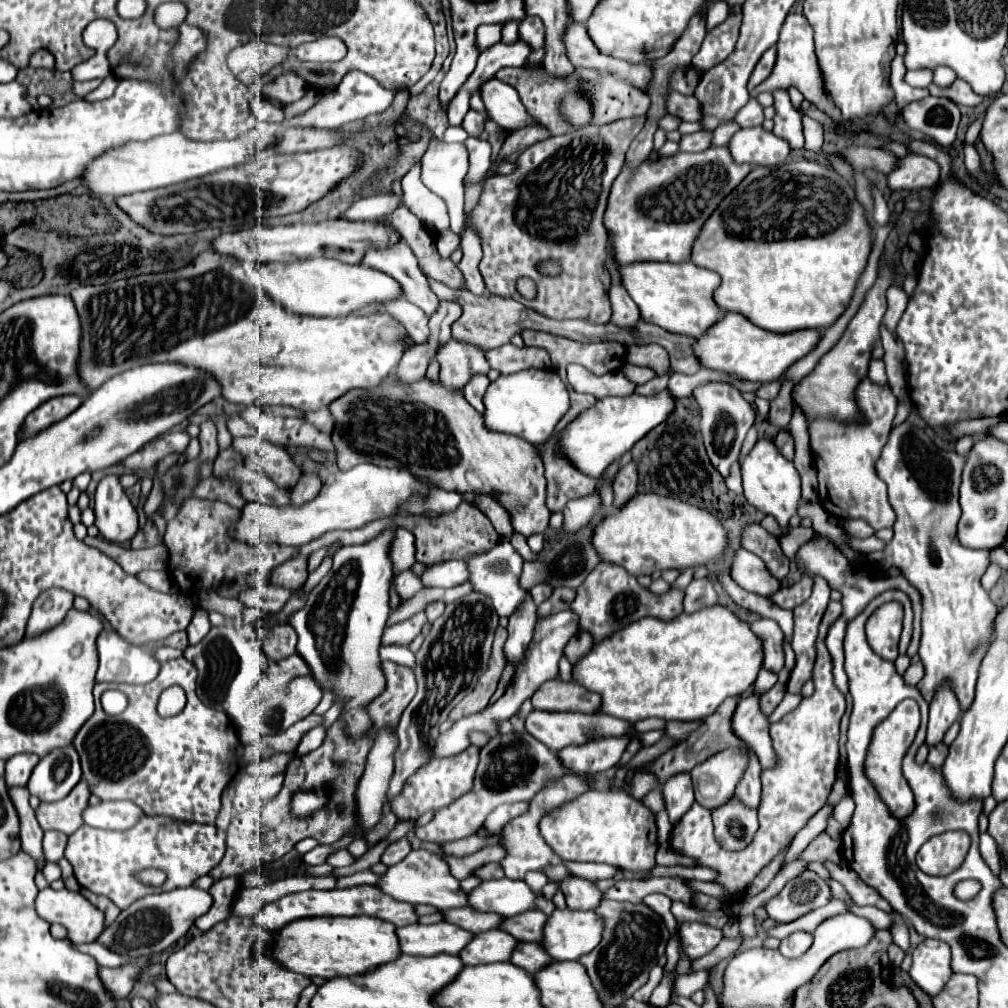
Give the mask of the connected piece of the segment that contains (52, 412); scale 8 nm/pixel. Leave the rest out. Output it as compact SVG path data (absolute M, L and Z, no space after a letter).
M57 396L49 402L45 402L43 406L39 406L35 412L31 412L25 418L25 424L21 430L21 440L31 438L31 436L39 434L41 430L49 428L51 424L67 418L73 410L79 408L81 402L83 402L81 396Z

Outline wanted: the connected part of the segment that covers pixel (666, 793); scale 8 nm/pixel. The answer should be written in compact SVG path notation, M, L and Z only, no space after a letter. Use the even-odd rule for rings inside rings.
M679 774L667 780L663 786L663 800L665 800L665 810L669 814L669 822L675 826L695 802L689 774Z

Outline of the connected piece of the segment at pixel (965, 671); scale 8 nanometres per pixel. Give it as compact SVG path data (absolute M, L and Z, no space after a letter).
M903 422L895 426L891 430L889 442L885 444L875 464L879 478L889 488L889 504L897 514L893 524L895 536L883 552L875 552L869 556L869 560L877 564L881 570L887 570L889 566L897 566L903 572L903 576L915 588L919 588L923 596L923 636L921 636L919 656L925 666L925 676L917 684L917 690L927 702L931 702L937 688L943 684L949 684L959 700L961 712L965 712L973 704L979 668L991 642L995 640L995 616L999 614L999 608L991 602L989 594L981 588L981 582L979 582L983 572L987 570L989 550L969 550L969 548L963 548L957 540L957 520L961 516L959 484L961 484L963 464L965 464L965 456L957 454L955 450L937 448L923 428L911 422Z

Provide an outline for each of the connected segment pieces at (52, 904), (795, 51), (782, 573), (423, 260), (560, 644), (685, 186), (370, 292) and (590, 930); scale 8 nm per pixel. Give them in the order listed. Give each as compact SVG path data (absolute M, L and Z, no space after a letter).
M39 890L35 900L37 914L47 922L63 924L69 930L69 940L75 944L89 944L103 932L103 912L99 912L79 892Z
M791 12L781 28L781 36L777 42L777 62L773 66L771 76L761 82L757 88L751 90L751 98L755 98L761 92L775 92L775 90L789 90L791 86L795 86L807 102L815 104L821 112L825 112L831 120L841 122L841 110L835 106L835 102L831 100L831 96L827 94L825 88L825 80L817 62L817 54L815 54L815 46L813 46L813 28L809 26L807 18L803 14L795 14Z
M759 524L747 526L743 530L743 548L757 554L767 564L767 568L775 578L783 580L787 576L789 558L783 554L779 540L771 536L767 530L763 530Z
M397 208L395 214L391 216L391 220L393 220L395 228L399 230L399 234L405 236L413 254L417 256L419 268L423 270L423 274L427 274L431 280L437 280L451 288L459 288L459 284L461 284L459 270L449 258L439 256L431 232L407 208Z
M567 610L567 612L559 612L559 616L547 616L547 620L539 620L537 626L535 626L535 636L533 636L533 642L531 646L527 648L525 652L525 658L523 658L523 664L519 664L515 676L513 676L513 682L511 686L505 690L505 694L493 704L493 706L487 706L483 712L475 714L475 716L467 716L463 720L459 720L449 732L445 732L441 738L439 738L439 744L435 746L435 756L451 756L451 754L457 754L461 752L463 748L469 746L469 732L471 730L479 730L479 732L485 732L489 736L495 736L499 734L497 732L497 720L507 720L511 718L519 708L521 704L531 698L535 694L535 690L551 680L551 678L557 678L557 664L563 656L563 648L565 644L579 632L579 624L577 624L577 616Z
M727 148L699 154L677 152L655 162L645 160L639 172L621 170L605 212L605 228L613 232L613 250L621 266L633 262L689 262L703 224L739 182L751 172L749 164L735 164Z
M317 258L293 264L259 264L259 288L265 294L279 302L279 306L287 312L299 316L347 316L355 310L361 310L373 302L385 304L389 300L397 300L403 296L399 282L395 282L385 272L369 268L365 264L349 266L339 260Z
M557 908L547 920L543 946L555 960L579 960L601 942L603 928L603 918L595 910Z

